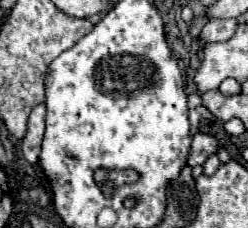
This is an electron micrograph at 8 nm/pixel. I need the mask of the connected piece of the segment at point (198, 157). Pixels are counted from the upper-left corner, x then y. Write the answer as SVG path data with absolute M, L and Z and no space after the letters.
M197 133L193 137L193 143L191 143L191 151L189 151L189 157L187 157L187 165L195 167L195 165L203 165L205 159L211 155L211 153L217 153L217 139L211 137L211 135L203 135L203 133Z

